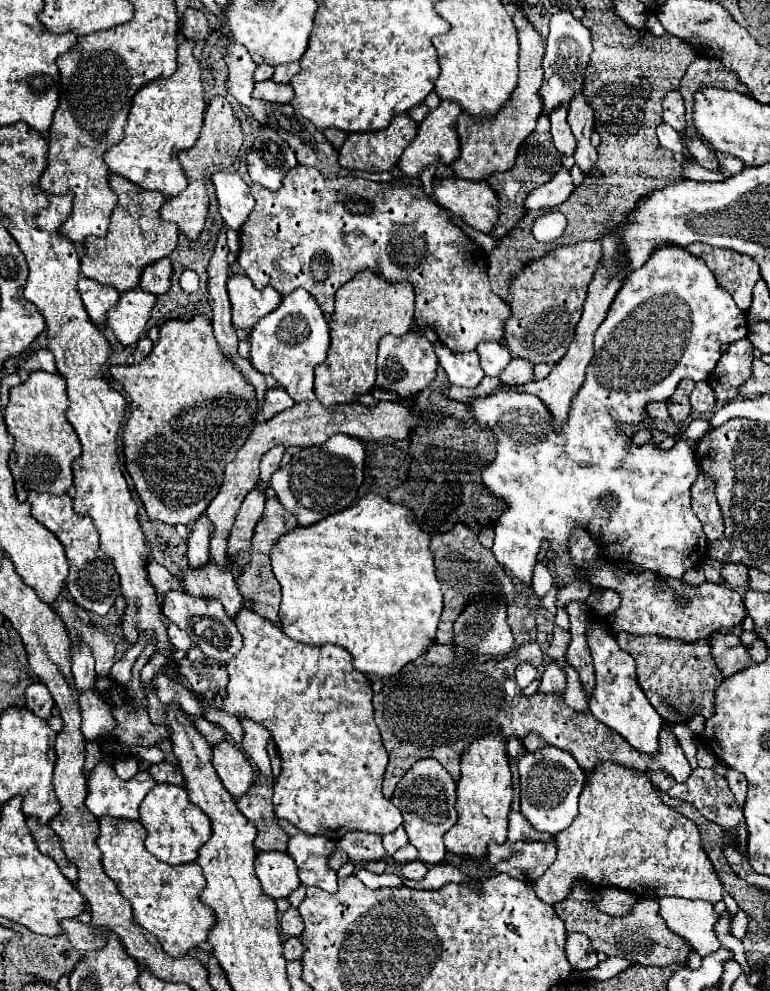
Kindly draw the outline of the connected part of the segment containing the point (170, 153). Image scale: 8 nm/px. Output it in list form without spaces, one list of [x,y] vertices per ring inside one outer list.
[[[183,40],[177,48],[177,72],[165,80],[145,84],[133,96],[123,140],[105,152],[105,162],[113,174],[125,176],[145,190],[159,190],[167,196],[177,196],[187,188],[177,152],[197,142],[207,108],[203,100],[201,66],[193,56],[193,48],[195,44],[191,40]]]

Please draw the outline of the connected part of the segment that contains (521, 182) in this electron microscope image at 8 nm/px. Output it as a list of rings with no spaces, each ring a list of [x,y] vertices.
[[[539,116],[533,134],[519,148],[517,164],[507,172],[499,172],[499,174],[489,176],[489,186],[499,196],[499,208],[501,208],[501,216],[499,216],[499,222],[495,226],[493,238],[503,238],[517,226],[521,216],[525,216],[525,212],[527,212],[525,210],[525,196],[529,196],[529,192],[533,192],[533,188],[539,188],[541,184],[549,182],[559,170],[561,170],[561,154],[557,152],[557,148],[553,146],[553,140],[551,140],[549,116]]]

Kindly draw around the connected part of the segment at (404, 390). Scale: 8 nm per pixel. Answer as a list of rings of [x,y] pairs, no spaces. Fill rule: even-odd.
[[[411,330],[401,338],[385,336],[379,342],[379,352],[377,352],[377,386],[379,388],[393,392],[401,396],[403,402],[407,402],[415,394],[423,392],[433,382],[435,376],[437,376],[437,356],[433,352],[433,344],[425,340],[425,336],[415,334]]]

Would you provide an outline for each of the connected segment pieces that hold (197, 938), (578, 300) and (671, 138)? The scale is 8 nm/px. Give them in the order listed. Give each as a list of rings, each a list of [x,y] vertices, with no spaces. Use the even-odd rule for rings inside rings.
[[[109,816],[99,818],[99,826],[101,834],[97,838],[97,846],[103,852],[103,870],[117,884],[119,892],[131,902],[133,918],[145,930],[155,934],[163,950],[173,958],[181,958],[189,954],[191,948],[197,948],[201,942],[205,942],[209,928],[217,918],[213,916],[213,910],[199,900],[199,894],[205,888],[201,866],[197,862],[179,866],[159,862],[145,850],[147,830],[143,824],[139,824],[139,820],[133,822]]]
[[[579,242],[563,246],[523,268],[511,284],[511,318],[505,326],[507,348],[533,364],[561,360],[575,336],[575,326],[587,298],[587,286],[601,260],[601,244]]]
[[[659,124],[657,126],[657,138],[659,138],[659,143],[673,152],[682,153],[684,149],[684,142],[679,136],[677,130],[673,130],[669,124]]]

